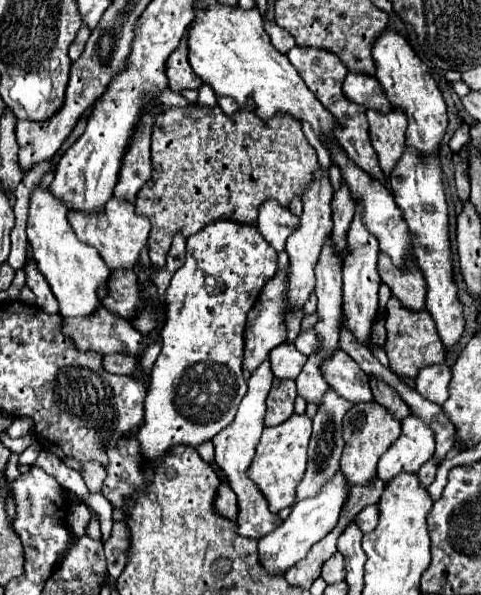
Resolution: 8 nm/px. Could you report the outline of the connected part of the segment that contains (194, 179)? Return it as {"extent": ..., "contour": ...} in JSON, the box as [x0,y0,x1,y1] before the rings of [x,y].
{"extent":[136,107,320,267],"contour":[[[170,107],[160,113],[154,123],[152,133],[152,179],[138,193],[136,213],[150,219],[150,259],[156,267],[164,267],[166,253],[176,233],[190,237],[202,231],[208,223],[232,221],[238,225],[254,225],[258,219],[258,207],[264,201],[278,201],[282,207],[288,207],[294,197],[302,197],[312,183],[316,169],[320,169],[314,147],[306,141],[300,121],[288,115],[276,115],[268,123],[252,115],[252,111],[240,109],[232,117],[226,117],[222,109],[216,107],[196,107],[186,109]]]}

